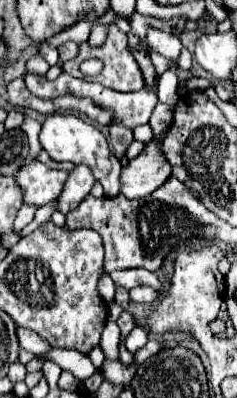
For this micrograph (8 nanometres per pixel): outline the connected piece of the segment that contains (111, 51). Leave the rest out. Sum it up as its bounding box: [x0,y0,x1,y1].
[62,25,144,91]

